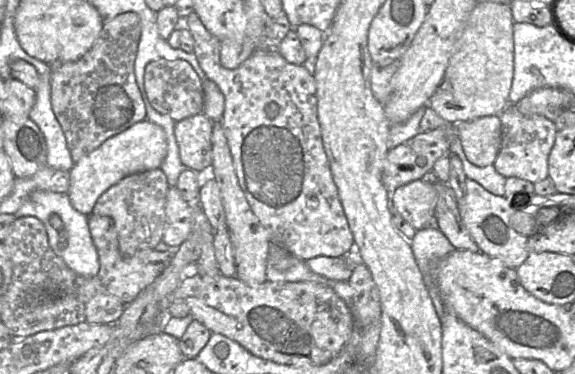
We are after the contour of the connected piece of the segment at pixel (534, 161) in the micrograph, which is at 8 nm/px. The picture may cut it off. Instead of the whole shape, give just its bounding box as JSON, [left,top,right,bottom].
[493,104,557,183]

